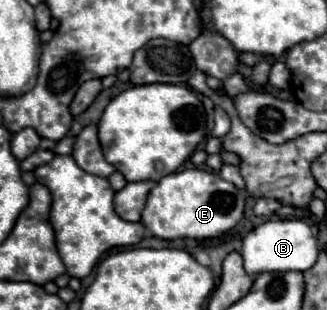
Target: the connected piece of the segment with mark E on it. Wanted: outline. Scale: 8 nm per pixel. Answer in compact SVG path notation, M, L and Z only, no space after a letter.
M186 168L166 174L154 184L142 210L142 224L160 240L176 240L184 236L198 240L216 238L240 222L244 214L244 202L246 192L222 180L218 174L200 168Z

